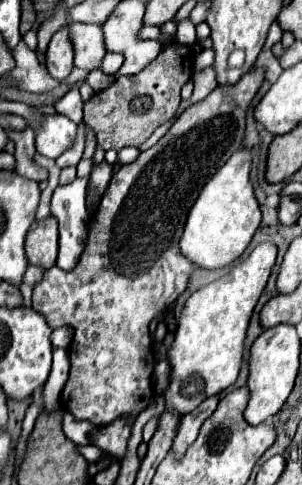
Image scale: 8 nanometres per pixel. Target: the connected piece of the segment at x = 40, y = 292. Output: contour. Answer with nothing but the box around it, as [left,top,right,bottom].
[32,67,266,427]

